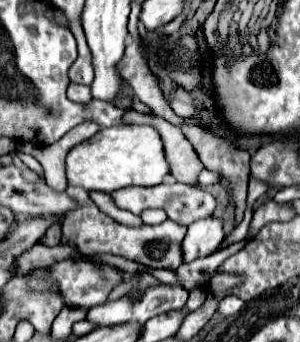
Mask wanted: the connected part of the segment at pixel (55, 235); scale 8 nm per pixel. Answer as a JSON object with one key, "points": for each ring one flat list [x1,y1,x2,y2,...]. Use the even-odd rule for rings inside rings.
{"points":[[53,224,47,232,45,232,45,236,41,238,43,240,43,244,47,244,47,246,57,246,59,242,61,242,61,224]]}

